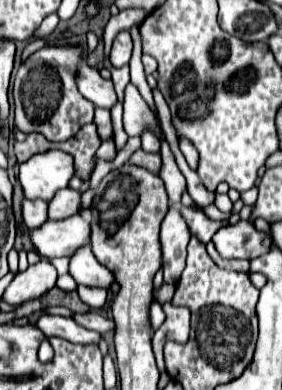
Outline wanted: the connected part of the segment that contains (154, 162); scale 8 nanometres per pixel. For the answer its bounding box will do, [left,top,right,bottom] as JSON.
[128,149,162,173]

